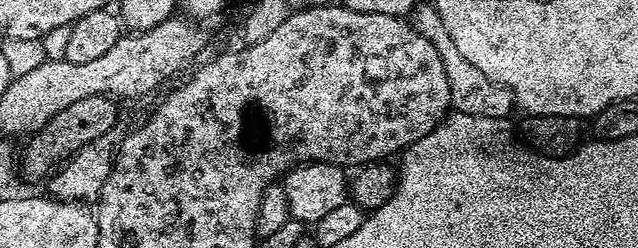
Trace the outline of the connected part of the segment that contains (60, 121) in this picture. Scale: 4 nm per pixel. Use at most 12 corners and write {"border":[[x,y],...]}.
{"border":[[85,97],[55,113],[21,151],[29,179],[96,144],[116,125],[118,100]]}

